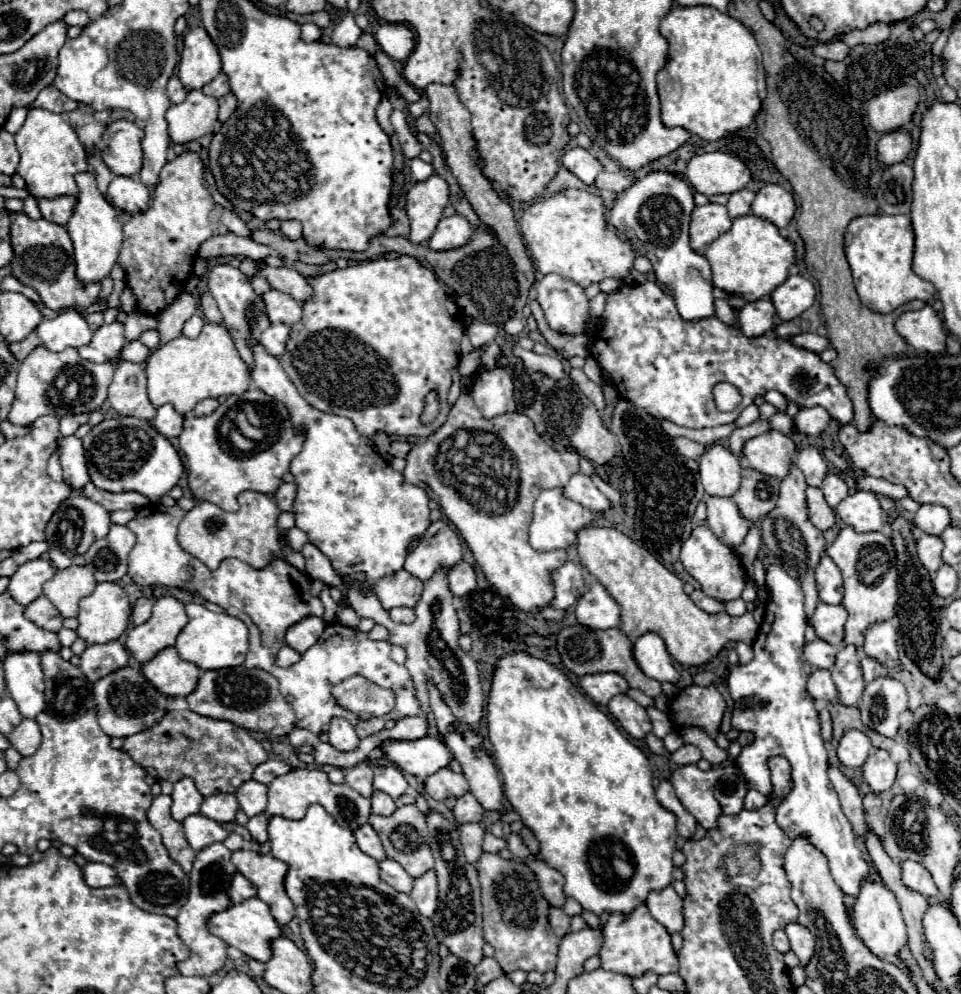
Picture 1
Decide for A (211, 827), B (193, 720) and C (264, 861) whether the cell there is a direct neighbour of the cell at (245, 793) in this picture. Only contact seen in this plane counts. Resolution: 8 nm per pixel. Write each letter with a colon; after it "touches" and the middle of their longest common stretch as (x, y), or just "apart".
A: apart
B: touches (242, 784)
C: apart

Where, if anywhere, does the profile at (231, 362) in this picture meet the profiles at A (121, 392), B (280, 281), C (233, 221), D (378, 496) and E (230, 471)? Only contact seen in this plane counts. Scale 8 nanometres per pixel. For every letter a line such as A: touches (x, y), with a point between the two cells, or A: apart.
A: touches (146, 388)
B: apart
C: apart
D: touches (250, 378)
E: touches (239, 394)

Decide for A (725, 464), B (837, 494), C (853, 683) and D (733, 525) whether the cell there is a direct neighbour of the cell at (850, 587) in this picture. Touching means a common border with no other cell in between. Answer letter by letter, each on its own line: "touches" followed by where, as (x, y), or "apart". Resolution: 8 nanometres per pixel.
A: apart
B: apart
C: touches (852, 645)
D: apart

